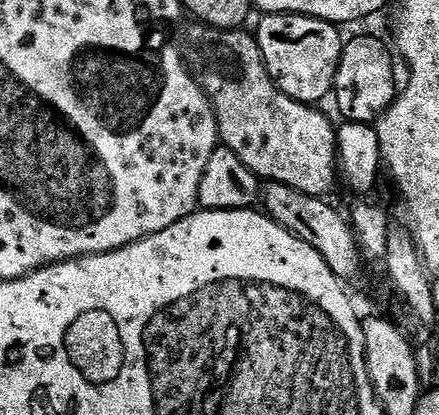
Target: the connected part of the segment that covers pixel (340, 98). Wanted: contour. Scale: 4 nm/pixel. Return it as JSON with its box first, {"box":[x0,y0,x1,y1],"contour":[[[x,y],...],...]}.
{"box":[334,36,398,123],"contour":[[[374,36],[350,37],[342,47],[340,66],[334,79],[334,99],[345,121],[373,123],[389,108],[398,93],[392,56]]]}

